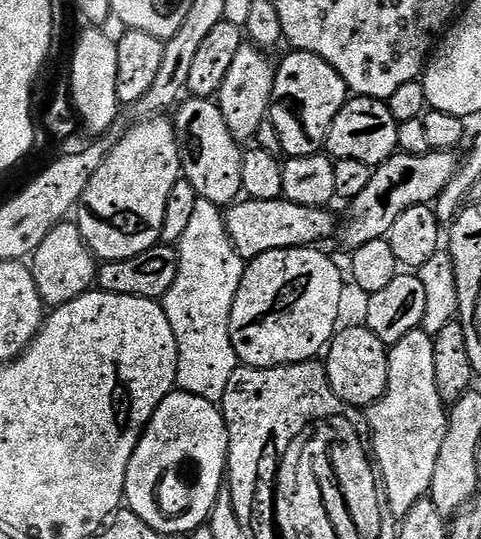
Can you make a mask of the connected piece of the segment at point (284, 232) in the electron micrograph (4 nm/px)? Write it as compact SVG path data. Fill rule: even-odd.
M283 198L274 200L237 200L227 207L224 222L234 248L245 260L262 256L275 250L289 250L295 246L315 247L323 238L337 233L338 218L331 209L322 206L303 206L286 202Z

